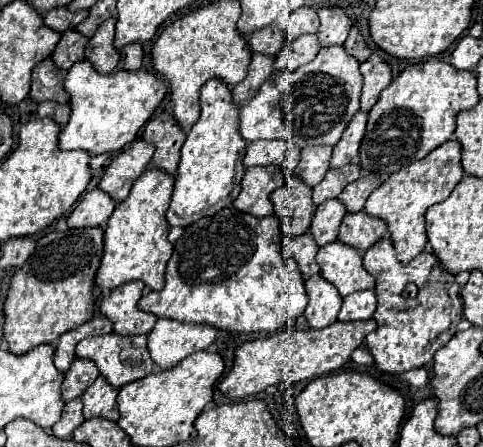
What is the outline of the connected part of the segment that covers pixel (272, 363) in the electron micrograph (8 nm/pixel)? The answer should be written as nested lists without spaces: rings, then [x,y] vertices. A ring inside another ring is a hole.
[[[374,320],[366,322],[334,322],[322,330],[284,330],[272,336],[244,342],[234,352],[234,366],[218,384],[218,390],[230,400],[242,400],[262,392],[272,384],[294,384],[318,376],[326,376],[342,368],[350,354],[362,346],[366,334],[376,330]]]

